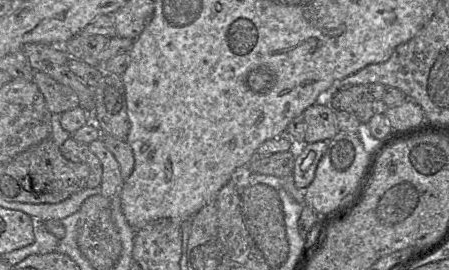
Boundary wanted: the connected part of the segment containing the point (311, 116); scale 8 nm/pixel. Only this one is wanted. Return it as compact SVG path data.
M314 104L304 111L306 133L304 141L329 141L339 132L334 109L329 105Z

